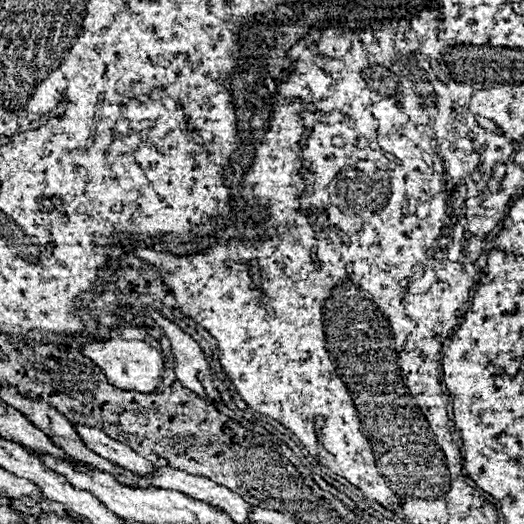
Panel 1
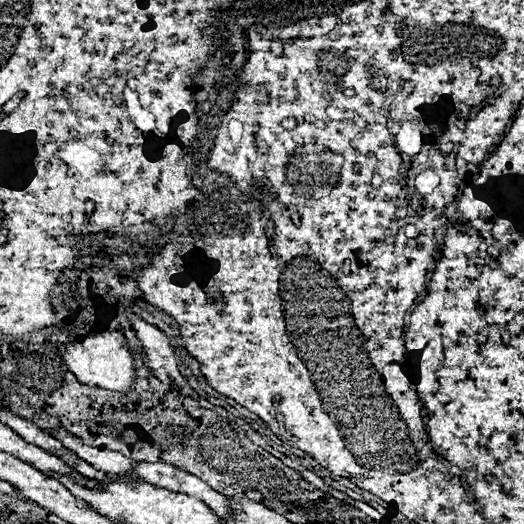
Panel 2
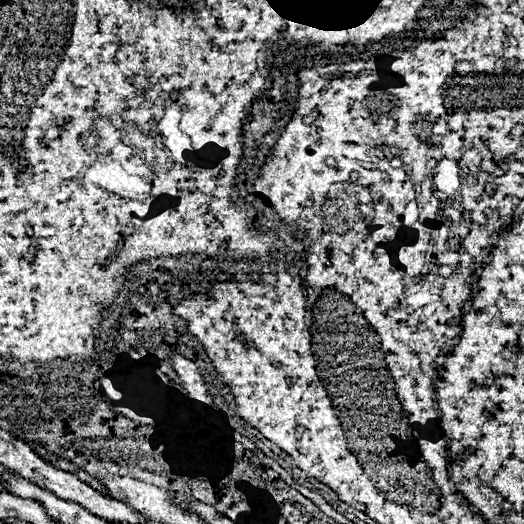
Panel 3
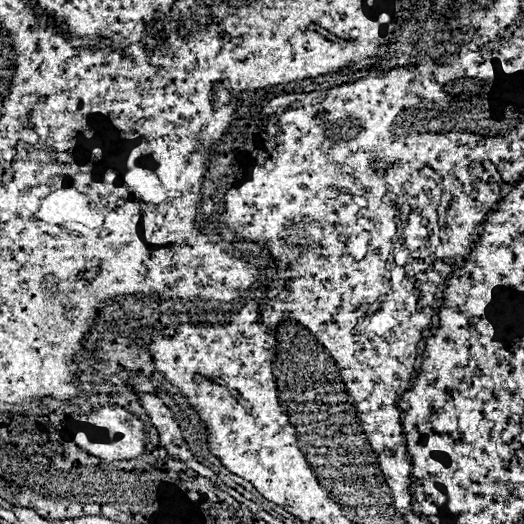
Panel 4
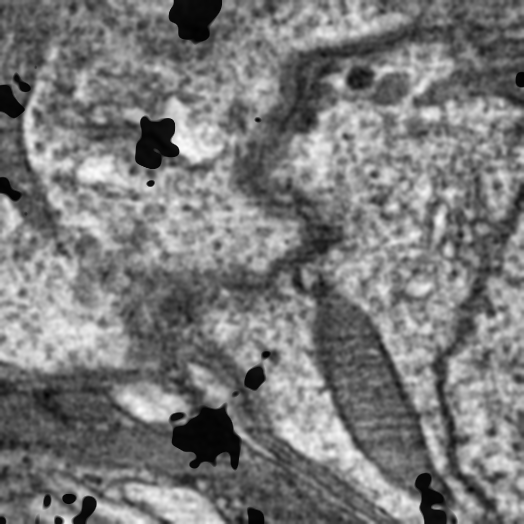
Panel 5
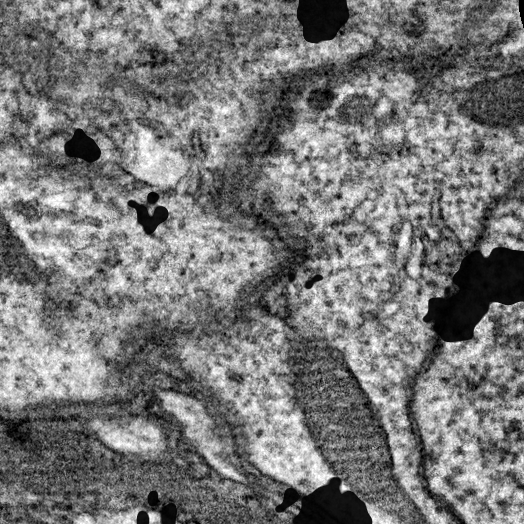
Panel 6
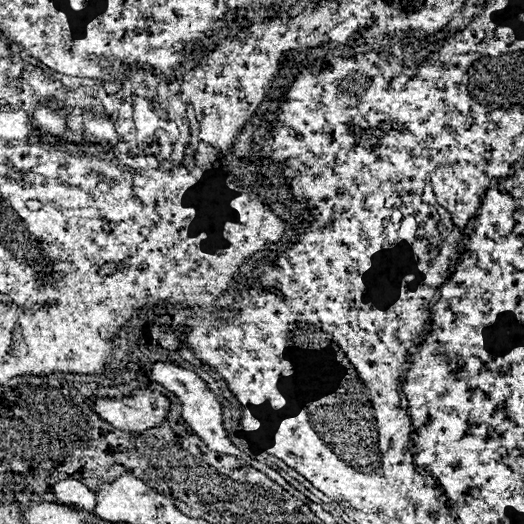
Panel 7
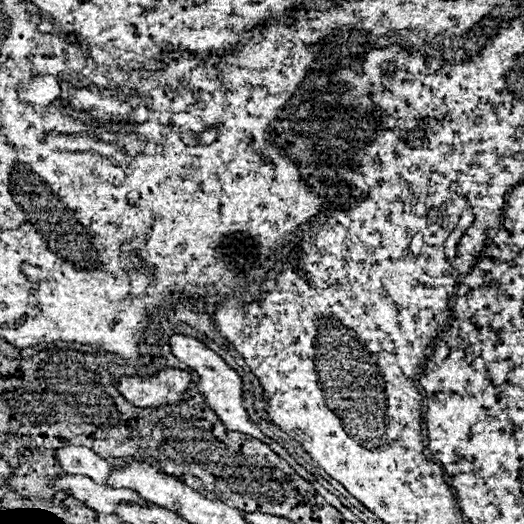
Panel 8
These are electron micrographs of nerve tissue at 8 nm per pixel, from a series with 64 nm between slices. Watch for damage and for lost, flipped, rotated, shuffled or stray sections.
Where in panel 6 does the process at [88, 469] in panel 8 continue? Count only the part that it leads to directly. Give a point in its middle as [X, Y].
[84, 522]

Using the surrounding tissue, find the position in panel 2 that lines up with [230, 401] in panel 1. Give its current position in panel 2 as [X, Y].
[192, 387]

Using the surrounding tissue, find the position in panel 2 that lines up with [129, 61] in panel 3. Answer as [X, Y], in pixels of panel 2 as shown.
[87, 35]

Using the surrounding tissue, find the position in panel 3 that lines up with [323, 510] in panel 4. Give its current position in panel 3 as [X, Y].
[360, 482]

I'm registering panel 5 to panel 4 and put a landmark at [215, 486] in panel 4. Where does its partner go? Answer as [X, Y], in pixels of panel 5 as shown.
[252, 449]

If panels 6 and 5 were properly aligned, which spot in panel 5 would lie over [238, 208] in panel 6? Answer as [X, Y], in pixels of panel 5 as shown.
[275, 184]

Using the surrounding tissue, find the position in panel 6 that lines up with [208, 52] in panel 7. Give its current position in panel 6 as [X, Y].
[212, 81]

